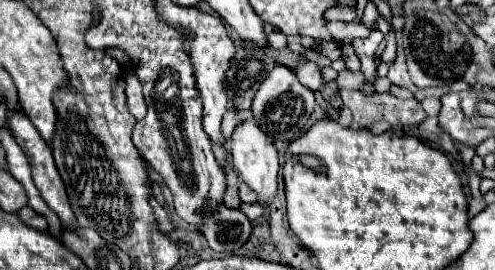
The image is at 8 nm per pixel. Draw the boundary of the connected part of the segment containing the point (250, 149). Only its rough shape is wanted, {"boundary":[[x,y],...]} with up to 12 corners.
{"boundary":[[253,117],[233,131],[239,177],[269,207],[277,197],[279,157]]}

